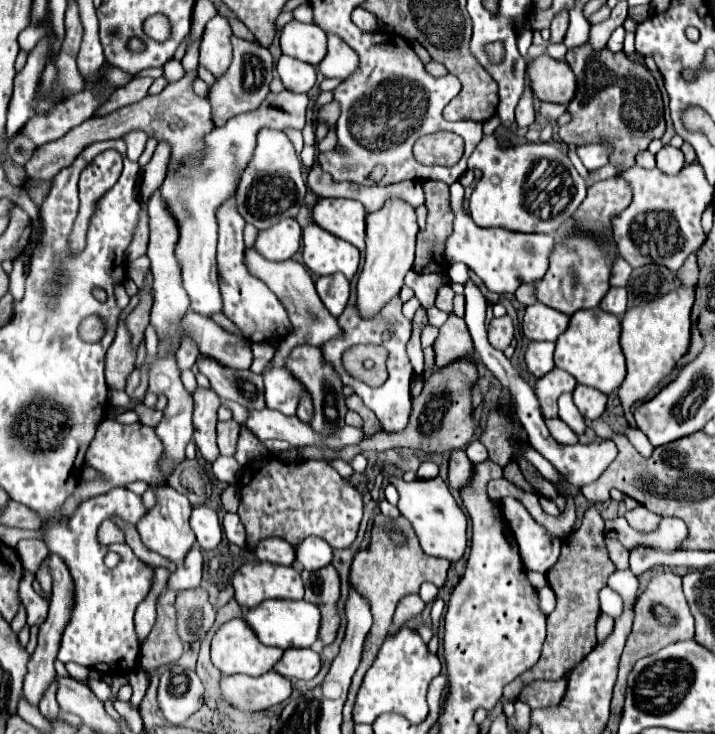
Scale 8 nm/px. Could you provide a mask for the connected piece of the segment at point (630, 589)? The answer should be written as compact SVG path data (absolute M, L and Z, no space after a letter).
M616 570L610 578L608 578L608 586L612 590L616 590L622 598L624 604L632 604L636 598L636 590L638 590L638 580L630 570Z

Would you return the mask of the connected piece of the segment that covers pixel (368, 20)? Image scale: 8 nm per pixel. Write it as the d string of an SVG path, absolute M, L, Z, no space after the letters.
M356 8L356 10L352 12L352 22L354 22L358 28L366 30L366 32L374 32L374 30L376 30L376 16L374 16L374 14L368 14L364 8Z

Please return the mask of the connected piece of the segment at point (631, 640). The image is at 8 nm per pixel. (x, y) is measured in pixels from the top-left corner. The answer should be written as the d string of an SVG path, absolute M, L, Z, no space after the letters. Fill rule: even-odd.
M664 572L664 574L660 574L660 582L648 582L646 590L638 596L638 600L634 604L634 624L632 624L632 632L626 640L622 658L620 658L620 670L618 670L618 680L614 686L612 710L616 714L622 712L626 676L632 670L632 666L636 664L636 660L640 660L642 656L654 654L672 642L690 640L690 638L694 638L694 616L690 614L688 602L682 594L682 580L680 580L680 576L676 576L672 572Z

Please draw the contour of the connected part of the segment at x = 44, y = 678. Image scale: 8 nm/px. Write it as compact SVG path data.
M50 554L48 556L48 572L52 576L52 584L54 584L54 596L50 600L50 612L48 612L48 618L46 622L40 626L40 634L38 634L38 646L28 662L28 674L24 678L24 698L38 706L40 704L40 696L44 696L44 692L48 690L48 686L52 684L52 680L56 678L56 672L54 672L54 660L56 660L56 654L58 654L58 646L60 646L60 638L62 638L62 630L66 626L66 620L70 616L70 606L72 606L72 578L70 578L70 572L66 568L66 564L62 562L60 556L56 554Z

